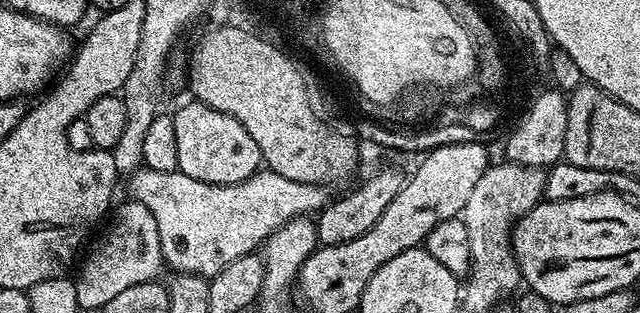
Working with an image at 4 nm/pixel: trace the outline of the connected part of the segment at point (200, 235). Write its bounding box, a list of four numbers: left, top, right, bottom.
[127,167,329,275]

